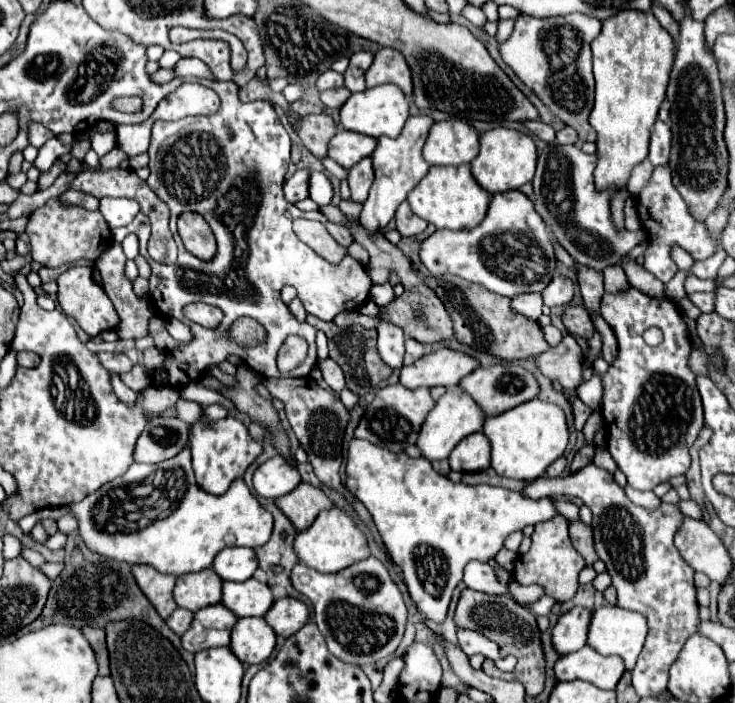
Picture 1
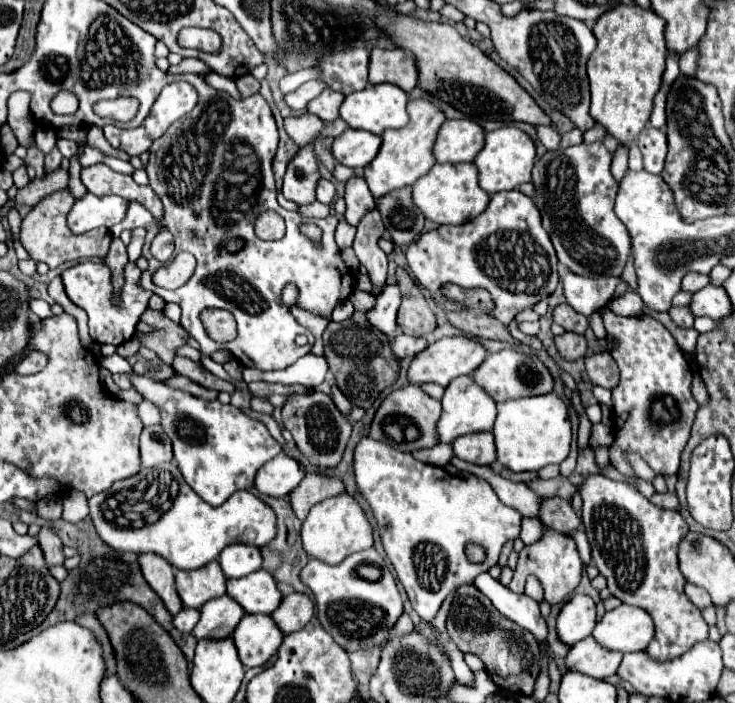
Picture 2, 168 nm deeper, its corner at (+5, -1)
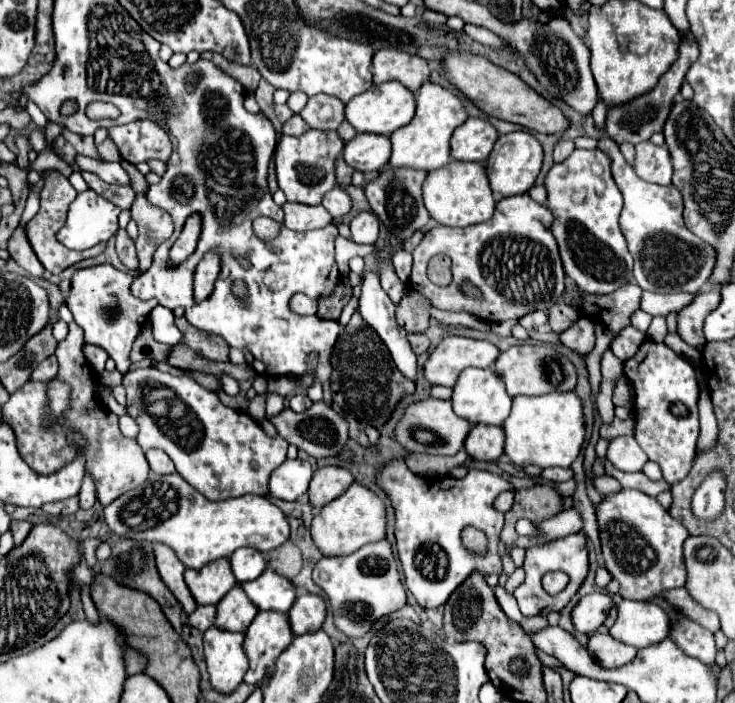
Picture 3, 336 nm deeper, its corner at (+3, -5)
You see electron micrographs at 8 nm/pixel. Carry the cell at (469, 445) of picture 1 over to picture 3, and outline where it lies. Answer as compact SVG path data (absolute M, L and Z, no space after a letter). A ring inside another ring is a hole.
M473 426L465 440L465 450L473 460L491 462L503 454L505 434L501 426Z

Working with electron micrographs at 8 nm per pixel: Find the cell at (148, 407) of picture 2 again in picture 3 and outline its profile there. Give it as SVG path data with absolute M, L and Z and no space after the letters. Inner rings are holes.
M129 414L119 416L119 430L121 430L121 434L123 434L125 438L127 438L127 436L129 436L129 438L135 438L137 432L139 432L135 418L131 418Z

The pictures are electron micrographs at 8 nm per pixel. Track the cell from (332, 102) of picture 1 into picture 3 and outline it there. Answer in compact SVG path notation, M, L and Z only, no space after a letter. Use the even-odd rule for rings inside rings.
M317 94L307 100L307 106L301 110L301 118L319 130L337 130L337 126L345 120L343 102L331 98L327 94Z

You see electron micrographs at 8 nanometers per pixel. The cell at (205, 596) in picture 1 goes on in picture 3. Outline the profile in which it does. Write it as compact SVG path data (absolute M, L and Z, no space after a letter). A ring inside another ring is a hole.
M219 558L199 570L187 568L185 582L199 604L217 604L237 580L231 574L229 558Z

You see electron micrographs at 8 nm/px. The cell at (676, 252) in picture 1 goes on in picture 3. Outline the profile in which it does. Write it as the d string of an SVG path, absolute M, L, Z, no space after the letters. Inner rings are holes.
M643 292L641 298L641 310L649 312L651 316L667 316L671 312L683 310L695 296L681 292L681 294L659 294Z

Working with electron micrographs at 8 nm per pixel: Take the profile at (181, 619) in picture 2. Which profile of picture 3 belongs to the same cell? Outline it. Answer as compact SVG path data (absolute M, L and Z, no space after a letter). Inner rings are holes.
M197 606L197 610L193 614L189 614L189 622L193 628L205 632L213 626L217 616L217 608L215 606Z

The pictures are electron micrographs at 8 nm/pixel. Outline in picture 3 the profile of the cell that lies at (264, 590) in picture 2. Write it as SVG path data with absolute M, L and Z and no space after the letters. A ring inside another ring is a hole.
M267 568L259 578L243 582L243 590L257 604L259 610L289 612L295 602L295 586L289 578Z

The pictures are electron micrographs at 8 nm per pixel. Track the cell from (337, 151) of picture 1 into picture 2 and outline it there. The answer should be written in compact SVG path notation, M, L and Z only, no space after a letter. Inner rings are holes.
M347 128L333 142L333 156L337 162L357 170L365 168L379 152L381 138L363 130Z

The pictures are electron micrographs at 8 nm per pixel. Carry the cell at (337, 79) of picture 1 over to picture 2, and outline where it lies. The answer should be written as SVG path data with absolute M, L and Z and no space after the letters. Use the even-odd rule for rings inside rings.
M311 80L311 82L305 82L303 86L299 86L295 92L291 94L285 94L285 102L289 108L293 110L305 110L305 106L325 90L327 86L323 82L317 82L317 80Z

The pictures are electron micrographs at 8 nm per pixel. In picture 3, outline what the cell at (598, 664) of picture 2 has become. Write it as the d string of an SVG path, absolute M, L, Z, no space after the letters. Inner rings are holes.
M593 634L589 638L587 650L605 668L623 666L623 664L631 662L631 658L635 658L635 654L637 654L635 646L627 646L615 638L611 638L609 634Z

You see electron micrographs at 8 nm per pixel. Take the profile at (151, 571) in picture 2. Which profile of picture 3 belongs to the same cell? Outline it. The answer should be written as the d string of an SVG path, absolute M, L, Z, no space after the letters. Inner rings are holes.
M161 542L155 544L155 560L157 560L157 568L159 568L163 582L177 596L183 610L187 614L191 614L197 608L197 602L195 602L193 594L187 590L187 584L183 580L183 572L185 572L183 562L177 558L177 554L169 546L165 546Z

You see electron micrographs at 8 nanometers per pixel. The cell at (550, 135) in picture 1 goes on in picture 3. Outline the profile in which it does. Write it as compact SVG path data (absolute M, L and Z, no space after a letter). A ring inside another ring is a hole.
M561 140L561 142L555 146L555 162L567 160L573 150L575 150L575 146L573 146L571 140Z

